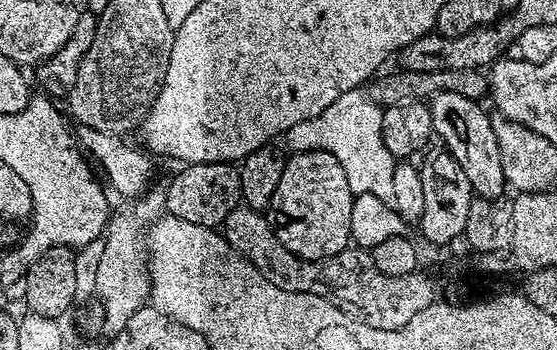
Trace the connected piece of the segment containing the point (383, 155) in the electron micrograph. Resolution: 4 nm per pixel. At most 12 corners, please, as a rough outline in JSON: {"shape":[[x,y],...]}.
{"shape":[[340,94],[284,133],[289,151],[327,152],[356,194],[393,197],[382,105]]}

